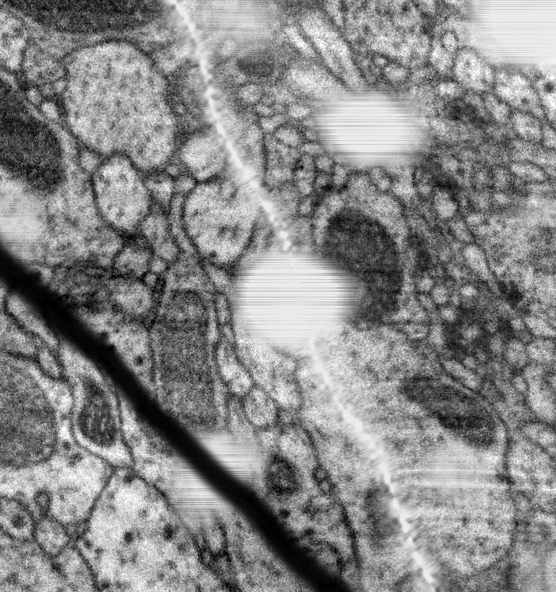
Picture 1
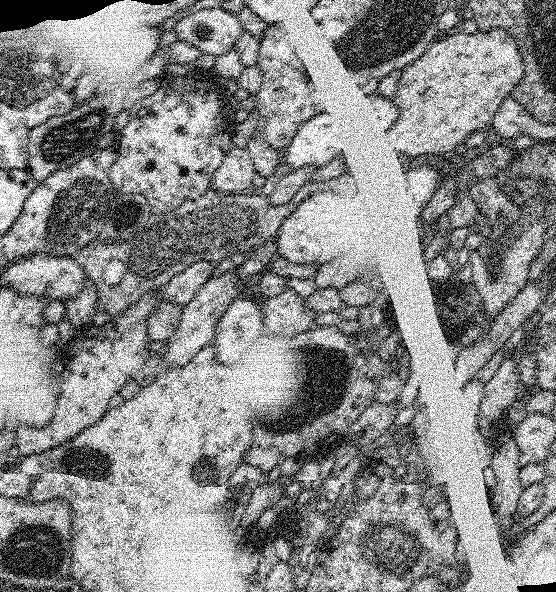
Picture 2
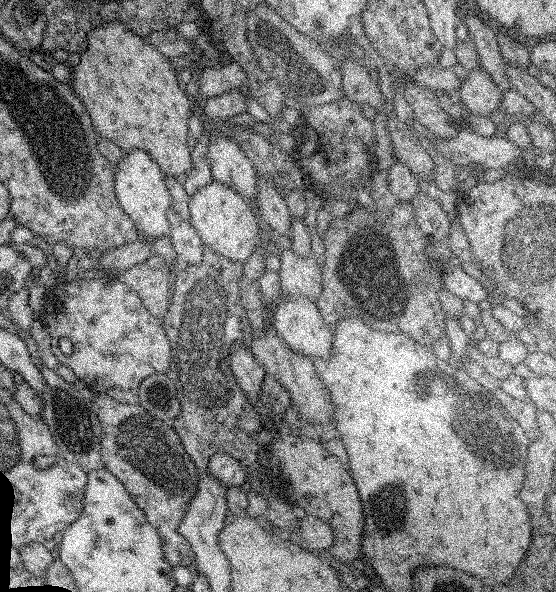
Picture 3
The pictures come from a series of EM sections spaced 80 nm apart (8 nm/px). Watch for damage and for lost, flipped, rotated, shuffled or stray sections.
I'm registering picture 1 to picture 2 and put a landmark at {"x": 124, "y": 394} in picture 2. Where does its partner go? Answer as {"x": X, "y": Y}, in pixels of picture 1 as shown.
{"x": 318, "y": 475}

